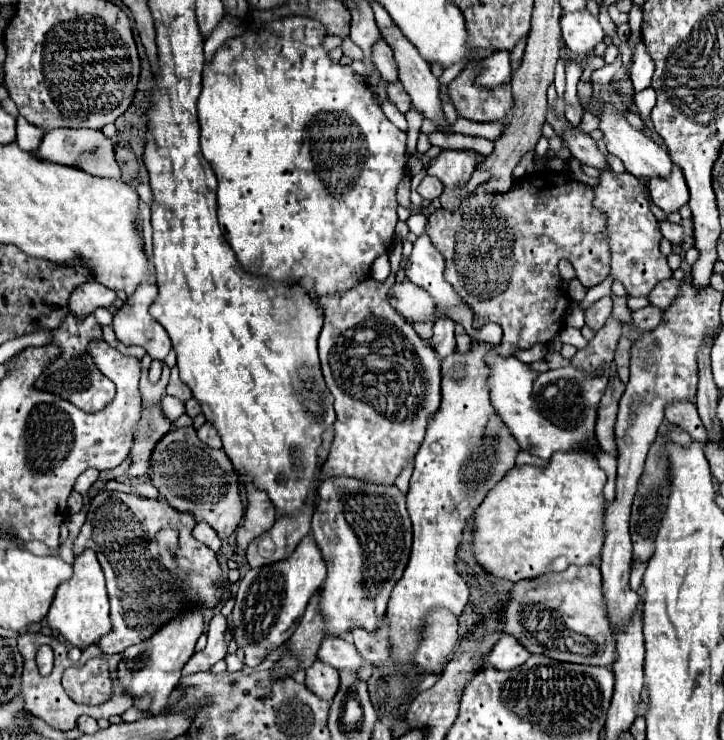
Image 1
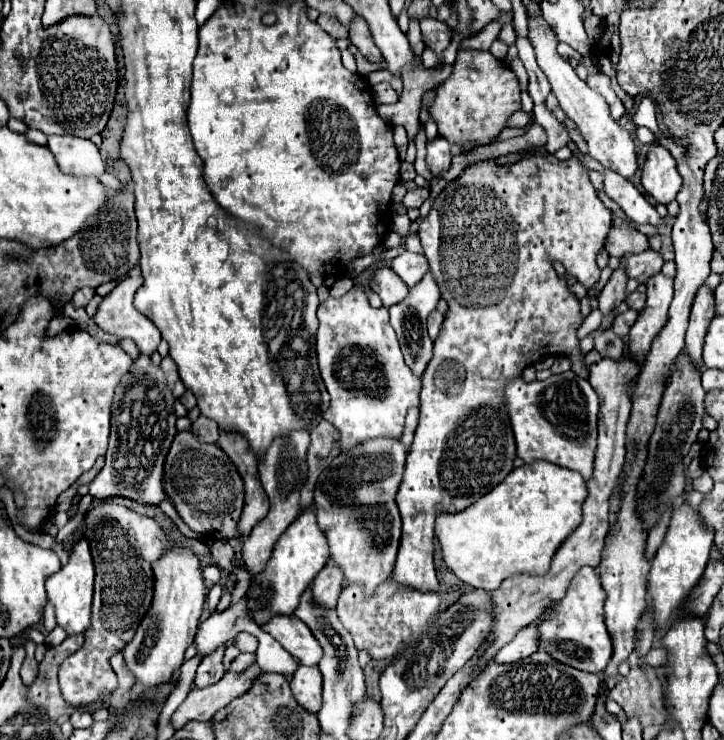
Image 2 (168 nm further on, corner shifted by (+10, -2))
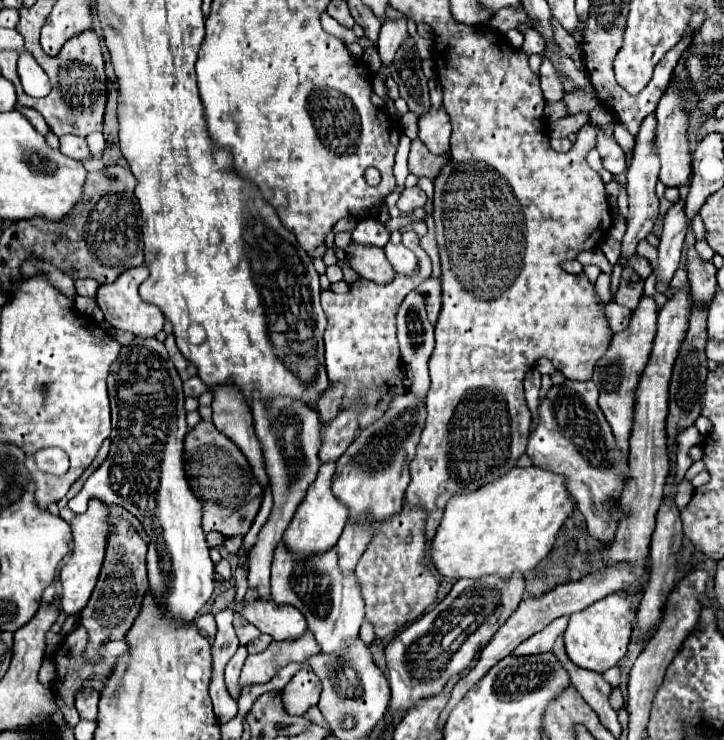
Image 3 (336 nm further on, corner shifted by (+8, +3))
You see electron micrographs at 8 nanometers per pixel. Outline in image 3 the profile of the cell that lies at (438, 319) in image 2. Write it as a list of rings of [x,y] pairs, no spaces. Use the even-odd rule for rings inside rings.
[[[427,278],[423,284],[417,286],[427,296],[427,314],[431,322],[437,322],[437,316],[441,312],[441,284],[437,278]]]

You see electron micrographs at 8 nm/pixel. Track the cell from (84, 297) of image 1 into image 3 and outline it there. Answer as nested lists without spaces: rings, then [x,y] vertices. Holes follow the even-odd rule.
[[[77,280],[75,288],[77,288],[79,296],[95,296],[95,292],[99,288],[99,282],[97,280]]]

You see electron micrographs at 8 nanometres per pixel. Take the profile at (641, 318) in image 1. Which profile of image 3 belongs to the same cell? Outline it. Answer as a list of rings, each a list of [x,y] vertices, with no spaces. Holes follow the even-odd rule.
[[[609,302],[605,308],[605,316],[609,320],[609,326],[613,332],[621,332],[629,326],[631,320],[631,310],[625,306],[619,306],[617,302]]]

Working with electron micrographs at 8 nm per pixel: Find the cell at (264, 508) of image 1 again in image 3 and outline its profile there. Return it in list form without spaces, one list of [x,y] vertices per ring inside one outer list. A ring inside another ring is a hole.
[[[221,386],[213,392],[213,424],[225,434],[229,440],[237,444],[237,448],[245,454],[257,482],[261,488],[267,488],[267,474],[263,468],[263,454],[259,448],[259,440],[253,432],[253,416],[251,408],[243,400],[243,394],[237,388]]]

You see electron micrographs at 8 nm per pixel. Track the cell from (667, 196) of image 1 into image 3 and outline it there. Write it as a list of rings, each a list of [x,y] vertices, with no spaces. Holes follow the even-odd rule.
[[[671,84],[667,88],[667,92],[661,96],[659,106],[655,110],[655,118],[657,118],[657,130],[655,130],[655,154],[661,162],[661,172],[659,172],[659,180],[665,186],[673,186],[673,188],[681,188],[689,182],[691,176],[691,150],[689,150],[689,140],[687,140],[687,112],[685,106],[681,104],[681,98],[677,94],[677,86]]]

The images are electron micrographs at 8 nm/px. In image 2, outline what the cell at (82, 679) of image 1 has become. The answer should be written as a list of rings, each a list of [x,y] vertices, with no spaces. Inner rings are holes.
[[[99,503],[83,525],[83,537],[91,545],[95,561],[95,595],[91,609],[91,625],[85,631],[85,643],[59,669],[59,685],[67,703],[85,707],[101,701],[117,687],[117,677],[109,665],[109,657],[133,639],[141,617],[151,607],[153,571],[151,563],[169,549],[167,535],[161,525],[149,517],[137,515],[115,503]]]

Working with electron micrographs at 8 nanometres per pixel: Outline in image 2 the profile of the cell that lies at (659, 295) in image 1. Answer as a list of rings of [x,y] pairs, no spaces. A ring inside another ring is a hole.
[[[639,285],[639,289],[637,289],[637,291],[629,293],[629,295],[627,295],[627,299],[625,299],[625,303],[629,305],[629,309],[643,311],[643,307],[645,307],[645,285]]]

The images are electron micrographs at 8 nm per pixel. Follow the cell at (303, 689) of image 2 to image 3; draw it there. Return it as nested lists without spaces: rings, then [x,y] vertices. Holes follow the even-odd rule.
[[[303,664],[303,668],[283,688],[285,708],[287,712],[297,716],[305,714],[311,706],[315,706],[319,702],[319,696],[321,696],[321,680],[315,676],[309,664]]]

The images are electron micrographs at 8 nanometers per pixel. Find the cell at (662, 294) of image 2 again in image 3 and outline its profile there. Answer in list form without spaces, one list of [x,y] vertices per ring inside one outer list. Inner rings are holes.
[[[679,200],[665,214],[663,234],[661,234],[661,238],[659,238],[661,242],[657,246],[657,250],[659,250],[657,266],[653,270],[657,284],[663,284],[663,286],[671,284],[671,278],[679,266],[683,238],[685,238],[687,228],[689,228],[689,222],[685,218],[685,204],[683,204],[683,200]]]

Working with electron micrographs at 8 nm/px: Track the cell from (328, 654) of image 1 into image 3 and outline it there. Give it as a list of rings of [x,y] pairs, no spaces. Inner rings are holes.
[[[273,600],[267,602],[241,602],[235,606],[251,624],[259,626],[261,632],[271,634],[273,640],[297,640],[307,632],[303,614],[291,606],[279,606]]]

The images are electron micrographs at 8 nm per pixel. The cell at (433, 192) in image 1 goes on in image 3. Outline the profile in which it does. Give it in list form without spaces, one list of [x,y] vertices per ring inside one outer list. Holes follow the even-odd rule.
[[[413,186],[409,190],[403,190],[403,194],[401,194],[399,202],[397,202],[397,208],[401,212],[411,212],[411,210],[415,210],[419,206],[425,206],[425,202],[427,202],[427,194],[419,186]]]

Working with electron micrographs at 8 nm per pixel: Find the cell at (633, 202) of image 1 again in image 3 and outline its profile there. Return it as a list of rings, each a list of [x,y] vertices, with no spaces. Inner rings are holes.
[[[631,258],[629,264],[631,264],[631,268],[633,268],[641,278],[647,278],[647,276],[653,272],[651,262],[649,262],[647,258]]]

